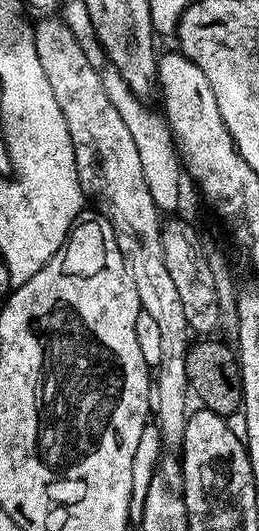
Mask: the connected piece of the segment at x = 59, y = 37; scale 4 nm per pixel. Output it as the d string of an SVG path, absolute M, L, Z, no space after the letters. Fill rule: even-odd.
M40 18L40 21L38 19L35 21L32 37L38 52L38 62L42 62L42 70L46 70L46 82L50 82L50 90L54 90L54 99L58 101L58 106L62 106L62 118L66 118L66 130L70 130L78 178L85 197L91 203L92 200L96 203L95 211L99 215L108 217L110 226L114 230L114 238L118 242L120 257L128 267L128 275L132 277L134 286L138 290L141 309L150 314L150 318L154 318L154 323L158 326L158 338L162 342L162 358L154 372L154 422L160 427L163 447L169 453L179 453L190 415L190 407L188 408L190 389L186 378L186 354L190 343L190 329L186 322L186 313L182 311L182 302L178 299L178 290L166 270L166 258L162 258L160 237L162 213L154 206L154 198L150 198L150 186L146 186L146 177L142 175L142 161L138 159L138 146L134 146L134 134L130 134L126 122L122 122L118 110L114 110L114 102L110 102L102 86L101 71L90 62L90 58L86 58L70 26L66 26L60 18Z

